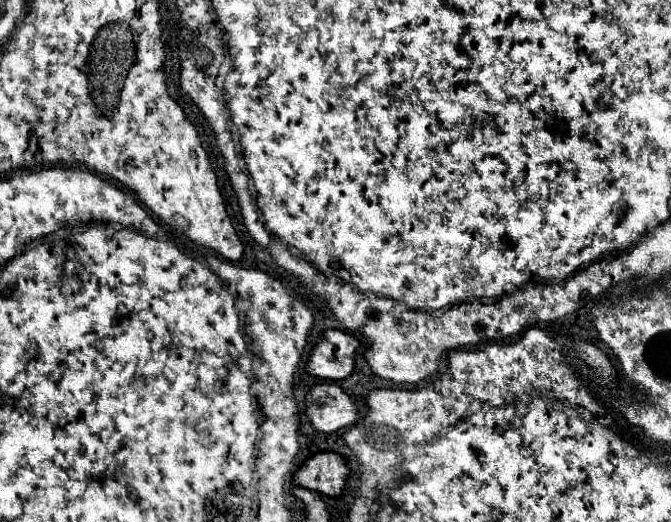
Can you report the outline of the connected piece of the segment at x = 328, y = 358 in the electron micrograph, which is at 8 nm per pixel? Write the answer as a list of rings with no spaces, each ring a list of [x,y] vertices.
[[[326,330],[314,346],[308,362],[308,374],[324,380],[344,380],[354,370],[356,348],[360,342],[342,330]]]

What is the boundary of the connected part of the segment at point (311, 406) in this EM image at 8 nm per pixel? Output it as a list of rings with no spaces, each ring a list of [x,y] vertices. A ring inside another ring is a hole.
[[[318,384],[306,398],[306,416],[318,432],[336,432],[358,422],[358,408],[338,384]]]

